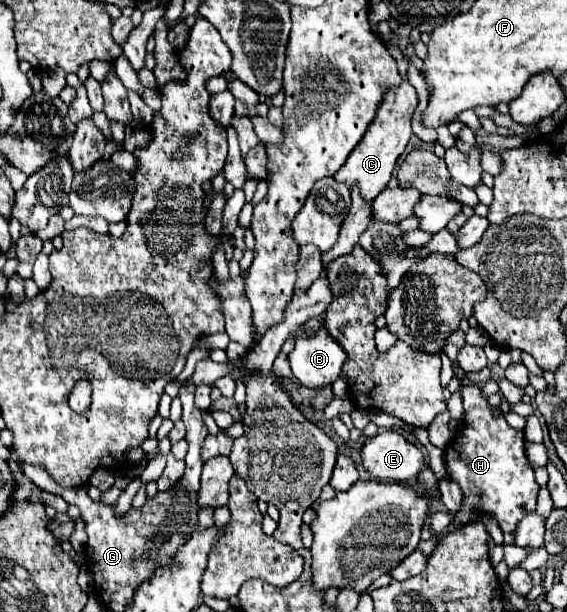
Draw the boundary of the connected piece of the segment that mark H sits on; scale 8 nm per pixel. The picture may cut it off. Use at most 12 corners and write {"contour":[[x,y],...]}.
{"contour":[[462,387],[464,429],[446,449],[464,491],[454,519],[490,513],[504,533],[540,489],[524,433]]}

